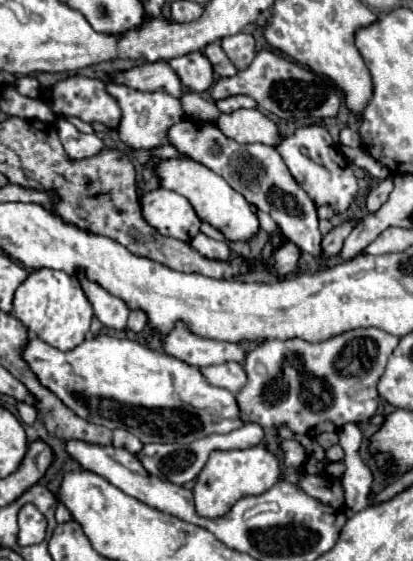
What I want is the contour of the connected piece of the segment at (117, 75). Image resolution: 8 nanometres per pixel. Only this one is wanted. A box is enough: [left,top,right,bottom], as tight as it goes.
[109,61,189,99]

